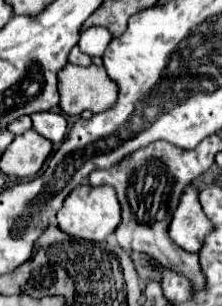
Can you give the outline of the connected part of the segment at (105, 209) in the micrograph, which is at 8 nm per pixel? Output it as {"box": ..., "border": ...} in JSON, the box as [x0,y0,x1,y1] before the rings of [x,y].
{"box":[56,184,120,242],"border":[[[82,184],[82,186],[74,188],[72,194],[64,200],[56,218],[58,218],[58,226],[62,228],[62,232],[70,234],[72,238],[104,242],[116,230],[116,226],[120,222],[120,202],[114,194],[114,188],[110,188],[110,186],[94,188],[90,184]]]}

